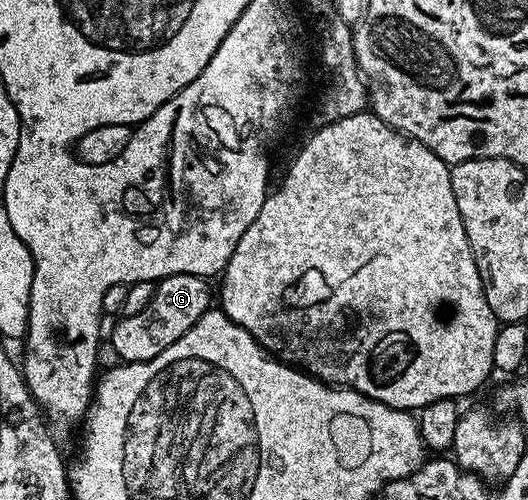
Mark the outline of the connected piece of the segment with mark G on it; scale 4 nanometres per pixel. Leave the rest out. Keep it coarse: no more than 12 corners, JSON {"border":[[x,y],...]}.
{"border":[[194,274],[154,285],[143,312],[108,339],[121,362],[146,362],[193,327],[215,294]]}

